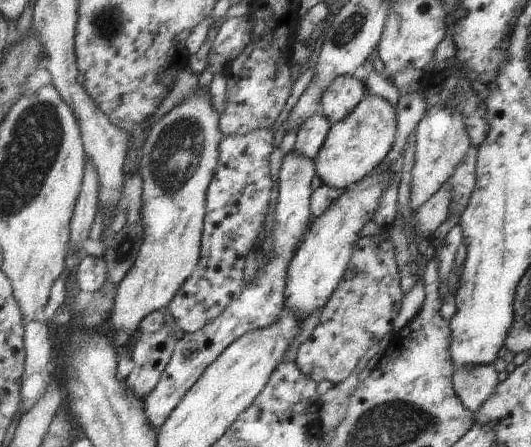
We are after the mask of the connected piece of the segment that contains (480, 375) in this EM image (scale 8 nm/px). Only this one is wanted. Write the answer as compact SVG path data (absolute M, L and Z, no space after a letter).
M492 365L455 367L452 375L453 393L459 403L473 415L493 393L498 384L497 376Z

